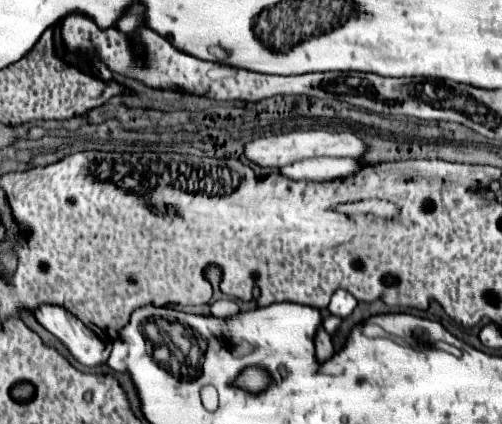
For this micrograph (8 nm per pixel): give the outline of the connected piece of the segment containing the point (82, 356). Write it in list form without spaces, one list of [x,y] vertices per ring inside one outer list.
[[[42,304],[34,310],[34,316],[42,326],[52,326],[52,334],[70,350],[70,354],[82,366],[98,366],[108,360],[112,342],[98,338],[66,308],[60,308],[58,304]]]

